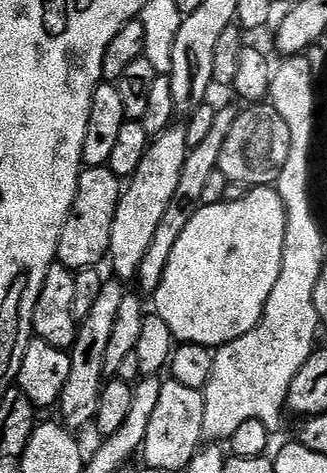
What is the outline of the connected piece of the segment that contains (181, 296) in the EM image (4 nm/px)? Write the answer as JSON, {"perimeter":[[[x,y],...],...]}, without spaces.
{"perimeter":[[[251,187],[248,188],[247,194],[243,199],[236,202],[227,202],[222,200],[218,205],[203,205],[196,209],[193,219],[181,231],[181,239],[177,239],[177,247],[173,247],[173,255],[169,255],[169,267],[165,267],[165,275],[153,295],[155,301],[154,312],[161,318],[165,319],[165,324],[169,326],[169,331],[175,336],[176,342],[186,343],[188,345],[206,345],[208,347],[218,347],[253,331],[265,311],[265,303],[269,299],[269,294],[273,291],[273,286],[277,283],[277,275],[281,275],[281,255],[285,247],[285,207],[279,194],[278,188],[275,187]]]}

